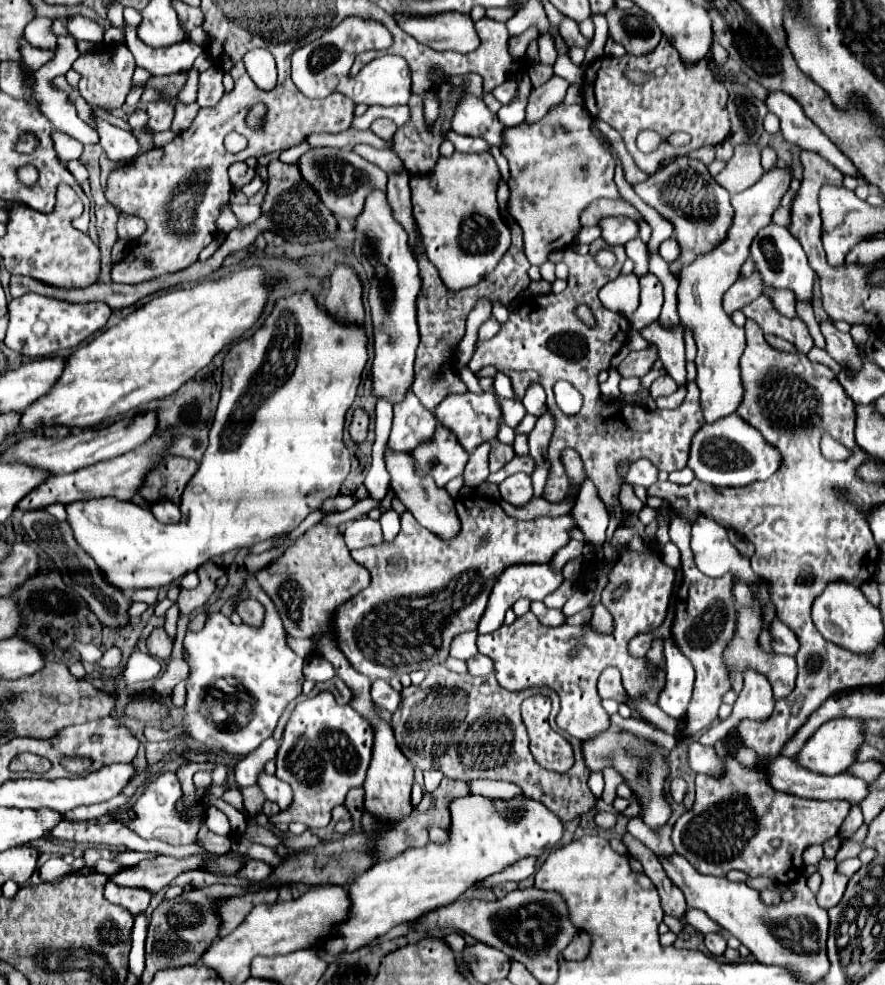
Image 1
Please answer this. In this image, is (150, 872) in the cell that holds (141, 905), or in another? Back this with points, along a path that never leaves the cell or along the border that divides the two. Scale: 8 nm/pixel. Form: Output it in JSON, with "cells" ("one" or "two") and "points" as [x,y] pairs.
{"cells":"two","points":[[109,879],[114,880],[115,883],[122,884],[123,887],[147,888],[152,894]]}

